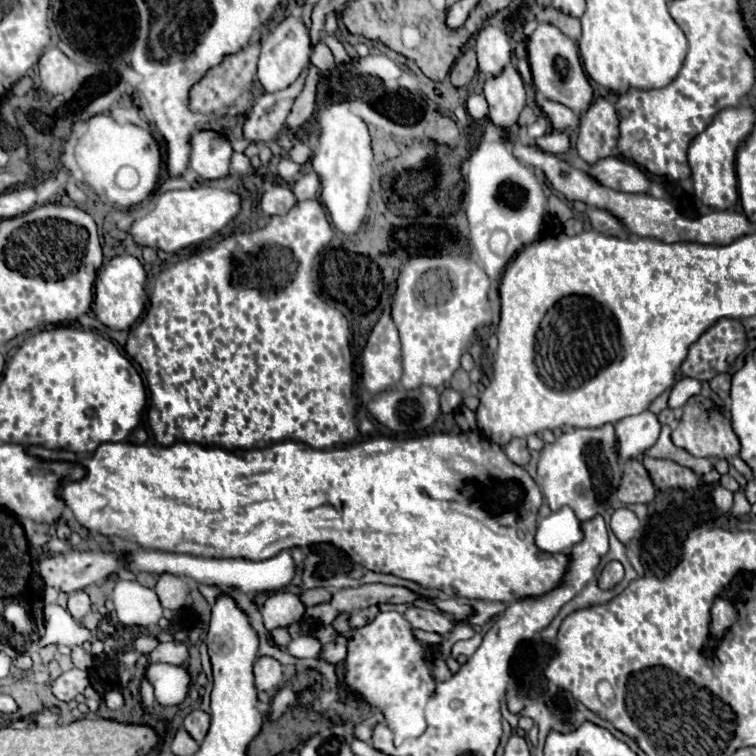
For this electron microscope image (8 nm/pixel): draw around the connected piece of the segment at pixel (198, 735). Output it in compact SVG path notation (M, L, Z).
M200 709L192 711L192 713L184 719L184 729L192 735L192 739L194 739L196 743L202 743L202 741L204 741L206 733L208 733L208 727L210 727L210 715L204 713L204 711L200 711Z

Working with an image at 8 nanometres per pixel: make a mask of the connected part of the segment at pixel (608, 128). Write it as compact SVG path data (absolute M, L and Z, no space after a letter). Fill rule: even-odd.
M596 99L580 117L576 151L586 163L610 157L618 145L618 113L606 99Z

